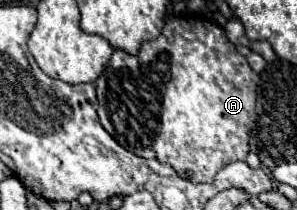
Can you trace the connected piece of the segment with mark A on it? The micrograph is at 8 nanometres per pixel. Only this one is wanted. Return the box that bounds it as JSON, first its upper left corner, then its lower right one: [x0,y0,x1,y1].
[96,16,260,184]

